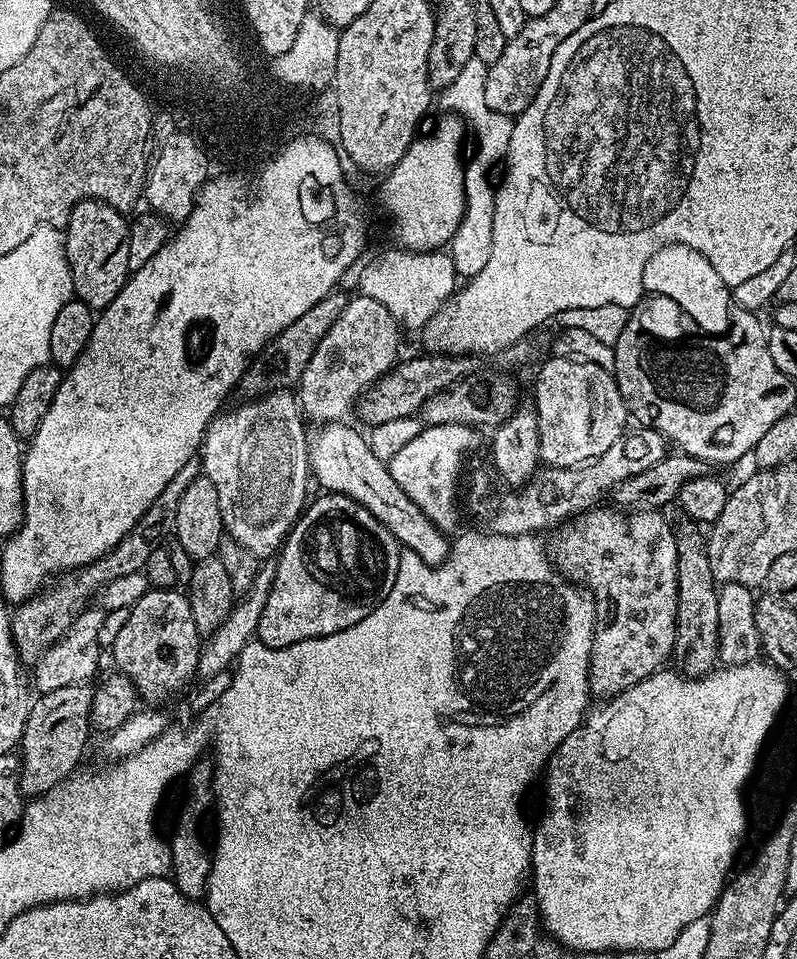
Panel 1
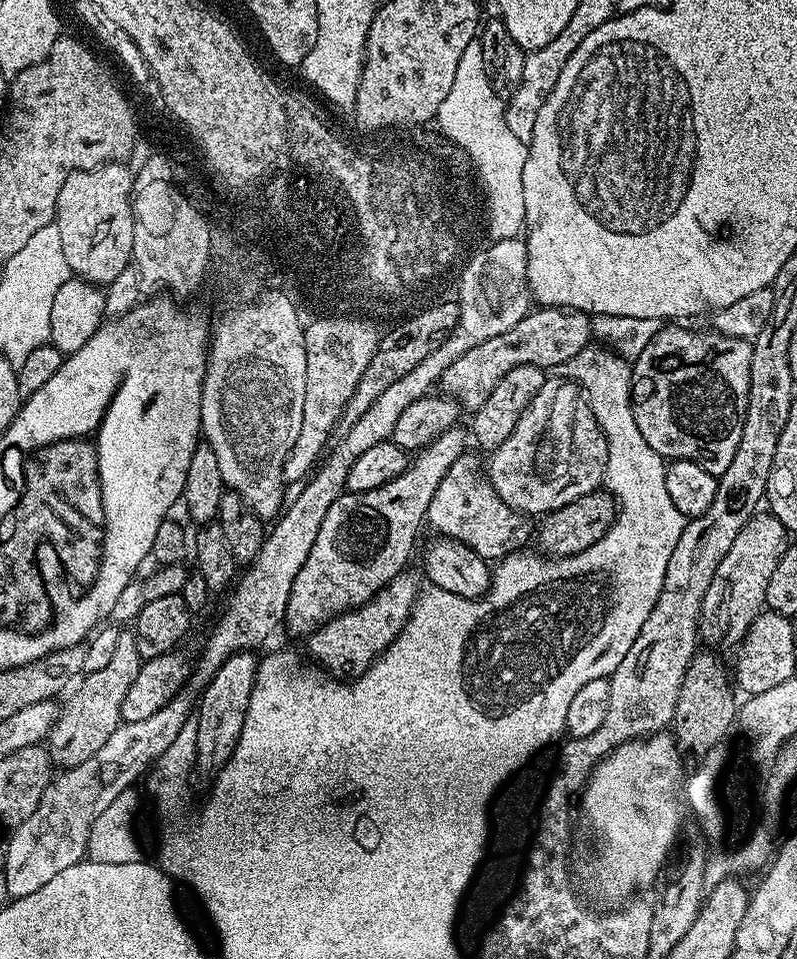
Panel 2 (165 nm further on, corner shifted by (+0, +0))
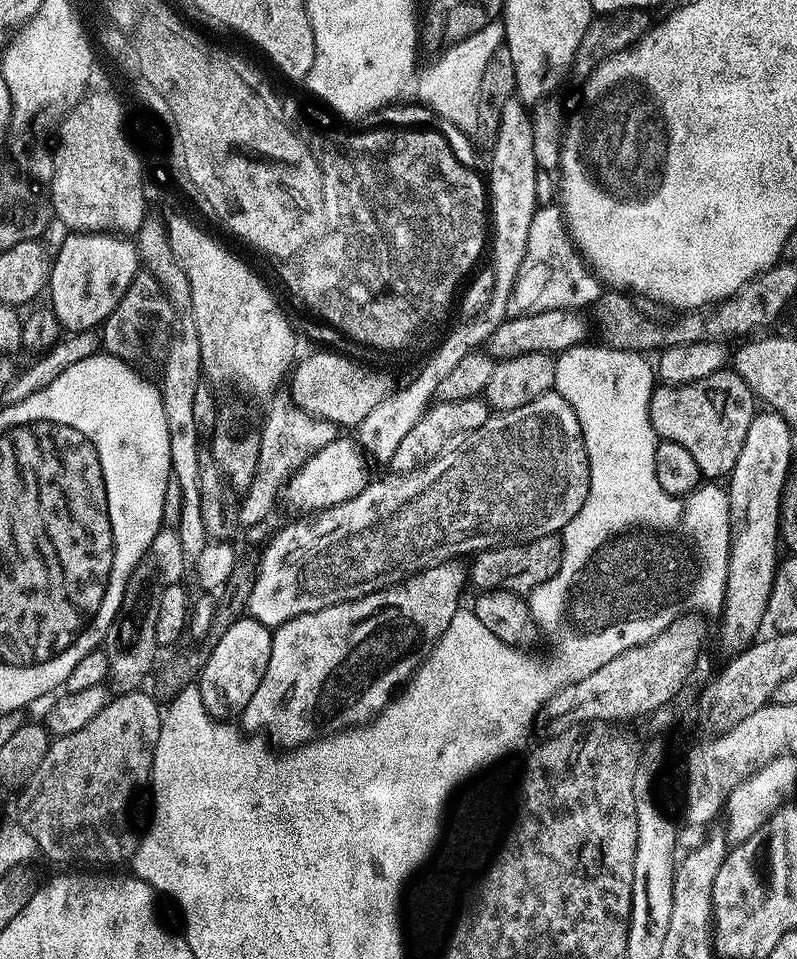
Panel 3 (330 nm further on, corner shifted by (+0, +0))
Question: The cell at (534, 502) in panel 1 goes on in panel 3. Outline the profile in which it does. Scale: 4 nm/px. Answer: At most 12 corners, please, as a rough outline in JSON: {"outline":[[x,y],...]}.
{"outline":[[456,558],[278,625],[242,723],[367,724],[450,625]]}

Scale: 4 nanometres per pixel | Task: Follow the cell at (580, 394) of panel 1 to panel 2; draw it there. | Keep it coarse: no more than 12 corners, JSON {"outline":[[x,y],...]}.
{"outline":[[553,375],[486,460],[502,502],[539,517],[604,484],[607,438]]}

